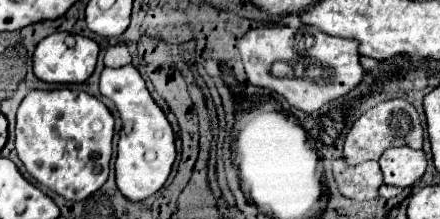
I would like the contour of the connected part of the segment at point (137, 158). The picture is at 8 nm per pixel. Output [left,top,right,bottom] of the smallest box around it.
[101,65,175,201]

